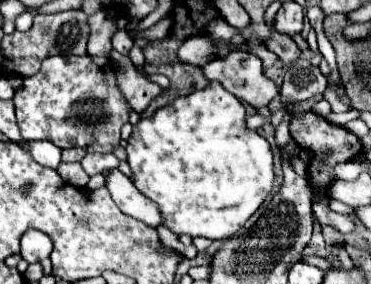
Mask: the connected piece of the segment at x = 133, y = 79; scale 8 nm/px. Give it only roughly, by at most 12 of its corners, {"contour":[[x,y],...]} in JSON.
{"contour":[[115,50],[117,80],[137,114],[145,112],[161,88],[137,74],[133,62]]}

